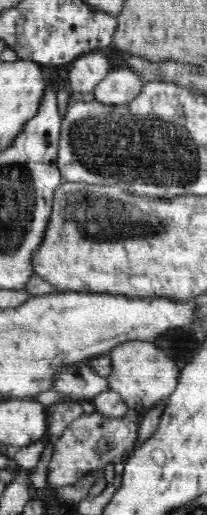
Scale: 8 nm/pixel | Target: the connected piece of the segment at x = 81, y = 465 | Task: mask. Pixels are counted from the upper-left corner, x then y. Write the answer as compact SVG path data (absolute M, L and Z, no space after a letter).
M98 411L91 415L83 414L70 427L63 432L63 435L53 441L54 453L50 461L47 477L45 478L48 488L60 488L74 485L93 470L104 468L107 464L113 464L114 457L120 457L124 449L132 445L132 433L134 423L126 418L107 417Z

